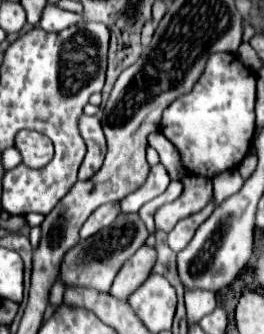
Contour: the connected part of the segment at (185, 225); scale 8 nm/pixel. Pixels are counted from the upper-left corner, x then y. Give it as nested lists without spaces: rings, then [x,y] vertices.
[[[210,199],[208,205],[200,213],[194,213],[194,215],[178,221],[176,227],[168,233],[168,245],[170,245],[170,249],[176,251],[176,253],[182,251],[192,241],[196,229],[202,225],[202,221],[206,221],[212,215],[214,209],[216,209],[216,205],[212,205],[212,199]]]

